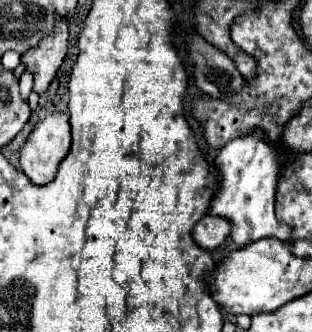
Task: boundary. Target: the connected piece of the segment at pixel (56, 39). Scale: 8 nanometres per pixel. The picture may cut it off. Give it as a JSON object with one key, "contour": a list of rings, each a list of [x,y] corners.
{"contour":[[[58,19],[56,31],[52,35],[46,35],[38,47],[22,55],[26,71],[34,75],[34,91],[38,95],[42,95],[52,83],[58,67],[62,65],[62,59],[66,57],[66,45],[68,45],[68,23],[64,19]]]}

